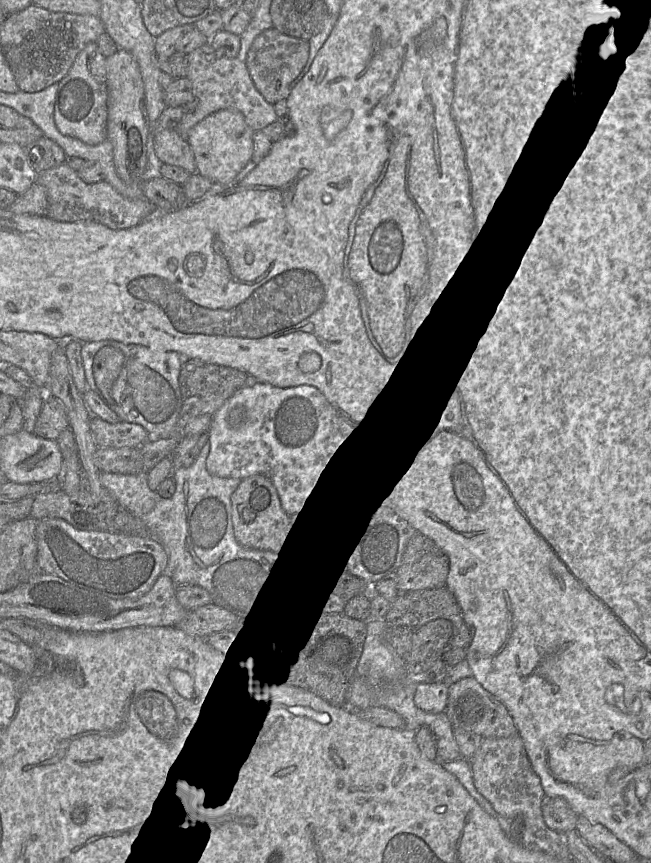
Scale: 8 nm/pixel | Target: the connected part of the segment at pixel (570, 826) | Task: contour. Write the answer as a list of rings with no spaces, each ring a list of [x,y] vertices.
[[[545,795],[541,805],[545,824],[559,834],[576,830],[578,816],[562,798]]]

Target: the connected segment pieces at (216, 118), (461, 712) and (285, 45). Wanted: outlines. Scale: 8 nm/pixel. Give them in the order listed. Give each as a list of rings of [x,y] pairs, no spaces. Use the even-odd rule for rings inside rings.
[[[224,109],[207,116],[190,129],[186,138],[195,156],[196,173],[216,184],[230,185],[252,160],[253,135],[253,129],[246,123],[243,114],[237,110]]]
[[[469,676],[449,685],[448,701],[444,713],[453,729],[462,729],[484,738],[508,738],[518,730],[505,705],[485,690],[475,677]]]
[[[271,29],[261,32],[253,41],[245,60],[252,82],[258,92],[271,105],[287,99],[290,86],[300,74],[308,58],[308,41]]]

